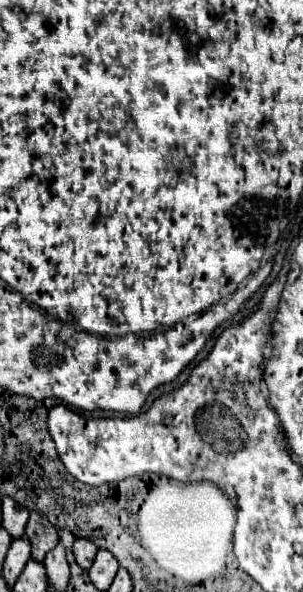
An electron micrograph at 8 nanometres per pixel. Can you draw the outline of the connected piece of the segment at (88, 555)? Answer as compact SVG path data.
M77 539L73 543L73 555L75 555L75 561L79 567L83 569L89 569L93 559L95 559L95 553L97 553L97 547L89 541L89 539Z

